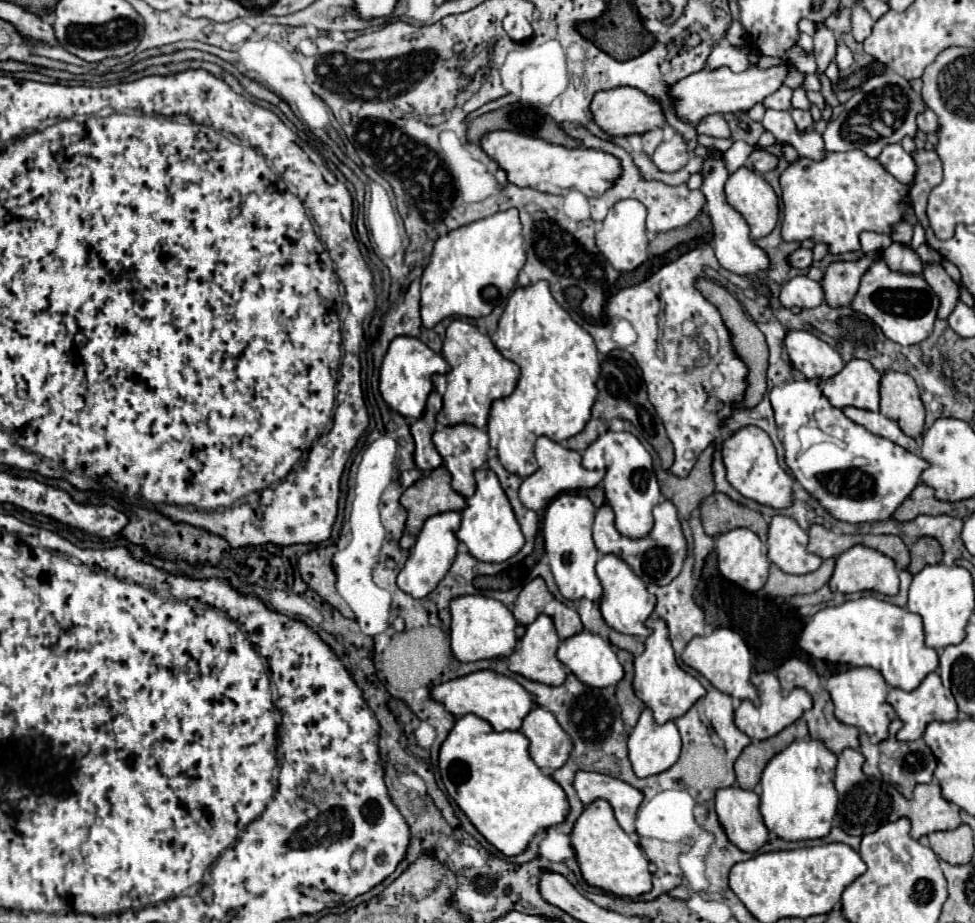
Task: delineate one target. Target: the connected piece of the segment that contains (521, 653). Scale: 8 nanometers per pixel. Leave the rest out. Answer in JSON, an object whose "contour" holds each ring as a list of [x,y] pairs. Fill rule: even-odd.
{"contour":[[[539,615],[531,625],[527,625],[525,637],[519,639],[515,651],[509,655],[509,669],[529,681],[559,685],[565,681],[567,671],[555,657],[559,637],[553,623],[549,631],[549,621],[547,615]]]}

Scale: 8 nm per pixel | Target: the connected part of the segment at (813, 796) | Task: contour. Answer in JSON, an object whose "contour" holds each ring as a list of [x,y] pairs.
{"contour":[[[793,741],[777,753],[761,775],[761,817],[765,827],[785,841],[807,841],[827,837],[837,811],[833,787],[837,757],[821,741]]]}

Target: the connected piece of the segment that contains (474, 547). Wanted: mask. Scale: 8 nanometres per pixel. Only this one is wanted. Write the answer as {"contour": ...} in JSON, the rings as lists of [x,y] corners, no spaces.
{"contour":[[[491,469],[475,471],[477,491],[467,499],[467,507],[461,511],[461,527],[457,531],[457,539],[467,545],[469,553],[485,563],[503,563],[511,559],[525,543],[515,513],[509,505],[507,495],[503,493],[497,475]]]}

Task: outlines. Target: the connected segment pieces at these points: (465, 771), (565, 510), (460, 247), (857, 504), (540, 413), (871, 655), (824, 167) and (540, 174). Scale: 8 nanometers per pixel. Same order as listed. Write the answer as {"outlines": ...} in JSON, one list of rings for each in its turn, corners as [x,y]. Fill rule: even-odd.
{"outlines":[[[[463,715],[455,721],[453,729],[439,749],[439,773],[443,785],[447,787],[447,793],[475,825],[475,829],[507,857],[523,853],[527,843],[539,829],[561,823],[569,811],[563,789],[529,757],[529,739],[521,731],[493,731],[487,721],[475,715]]],[[[563,493],[555,497],[545,511],[545,519],[543,519],[545,553],[559,593],[569,601],[577,601],[577,599],[597,601],[603,591],[595,575],[595,563],[599,559],[599,551],[593,543],[593,531],[591,531],[593,517],[595,517],[595,505],[587,497],[571,495],[571,493]]],[[[515,209],[489,215],[485,219],[479,219],[475,223],[469,223],[465,227],[459,227],[455,231],[449,231],[447,235],[439,237],[435,241],[429,265],[425,267],[425,271],[421,275],[423,327],[431,329],[441,319],[453,317],[453,315],[469,317],[469,319],[479,319],[479,317],[489,315],[515,289],[517,275],[523,265],[525,265],[525,249],[523,249],[523,237],[521,237],[521,221],[519,221],[519,213]]],[[[807,379],[783,383],[771,391],[771,405],[777,427],[783,431],[785,463],[793,477],[809,491],[831,517],[845,523],[887,521],[895,509],[919,485],[921,473],[929,467],[925,459],[905,451],[889,439],[869,433],[865,427],[849,421],[841,409],[833,407],[819,387]],[[799,427],[819,427],[831,435],[831,443],[811,445],[799,453]],[[823,479],[823,481],[821,481]],[[827,479],[827,481],[825,481]]],[[[545,281],[513,291],[493,343],[505,359],[519,365],[521,377],[509,397],[493,403],[487,421],[489,441],[507,471],[529,477],[537,471],[533,457],[537,437],[545,435],[551,441],[563,443],[577,435],[589,421],[599,379],[597,347],[593,337],[551,297]]],[[[875,597],[819,609],[801,631],[799,647],[821,661],[877,669],[889,687],[903,691],[913,691],[927,673],[939,667],[937,651],[925,647],[921,617]]],[[[857,149],[847,153],[825,151],[821,161],[801,157],[781,173],[779,183],[785,215],[781,223],[783,239],[797,243],[813,239],[815,243],[825,243],[833,255],[861,251],[859,235],[863,231],[891,235],[893,227],[901,221],[917,223],[913,207],[907,207],[911,185],[899,183],[883,171],[877,159]]],[[[491,131],[491,135],[483,135],[479,145],[507,173],[507,181],[511,185],[531,187],[551,195],[565,195],[571,189],[577,189],[587,197],[599,197],[619,175],[619,161],[607,153],[583,147],[565,149],[561,145],[551,145],[543,139],[513,131]]]]}

